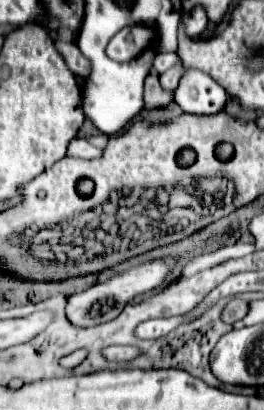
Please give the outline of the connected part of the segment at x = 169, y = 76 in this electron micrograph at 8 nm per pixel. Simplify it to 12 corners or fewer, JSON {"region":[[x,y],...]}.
{"region":[[182,62],[160,76],[160,84],[174,90],[182,78]]}

